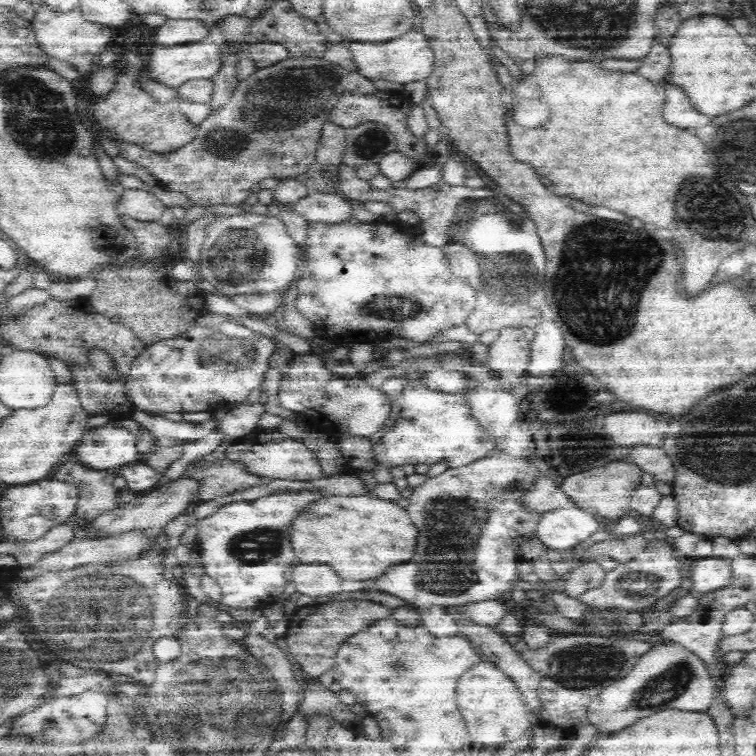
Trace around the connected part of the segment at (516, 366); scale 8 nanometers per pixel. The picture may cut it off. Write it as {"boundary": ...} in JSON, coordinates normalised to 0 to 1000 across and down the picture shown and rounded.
{"boundary":[[[693,434],[664,435],[659,448],[647,458],[651,487],[659,492],[677,489],[683,497],[690,497],[701,476],[701,444],[701,439]]]}

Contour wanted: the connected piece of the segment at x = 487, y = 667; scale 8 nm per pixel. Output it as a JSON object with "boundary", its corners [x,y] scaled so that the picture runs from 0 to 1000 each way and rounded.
{"boundary":[[[651,874],[630,876],[614,886],[603,902],[603,931],[614,947],[624,984],[636,988],[663,987],[690,976],[704,963],[701,946],[690,927],[689,917],[675,899],[656,884]]]}

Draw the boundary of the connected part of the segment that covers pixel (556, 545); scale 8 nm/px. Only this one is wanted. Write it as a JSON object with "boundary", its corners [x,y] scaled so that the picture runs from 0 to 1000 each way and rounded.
{"boundary":[[[759,668],[751,672],[731,672],[712,684],[708,710],[726,725],[726,729],[754,730],[761,721],[798,698],[791,690],[795,689],[788,681],[780,681]]]}

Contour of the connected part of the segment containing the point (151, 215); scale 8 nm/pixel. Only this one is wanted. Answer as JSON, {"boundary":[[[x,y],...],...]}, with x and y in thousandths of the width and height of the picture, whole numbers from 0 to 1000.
{"boundary":[[[190,249],[163,250],[156,270],[160,287],[171,287],[187,294],[209,294],[218,274],[204,254]]]}

